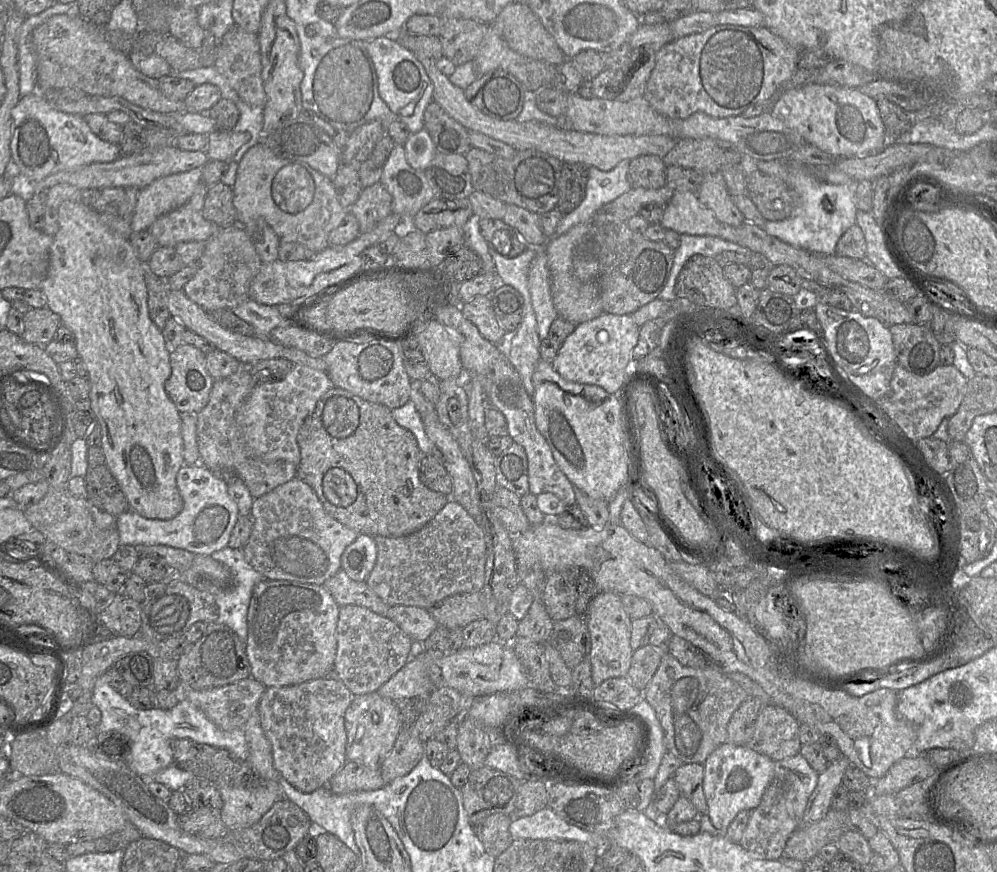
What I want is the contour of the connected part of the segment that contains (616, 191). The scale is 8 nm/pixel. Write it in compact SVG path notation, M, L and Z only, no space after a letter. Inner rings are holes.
M624 159L609 171L590 166L584 200L571 213L561 216L553 237L562 235L577 224L590 222L602 206L628 192L632 188L628 181L630 161Z

